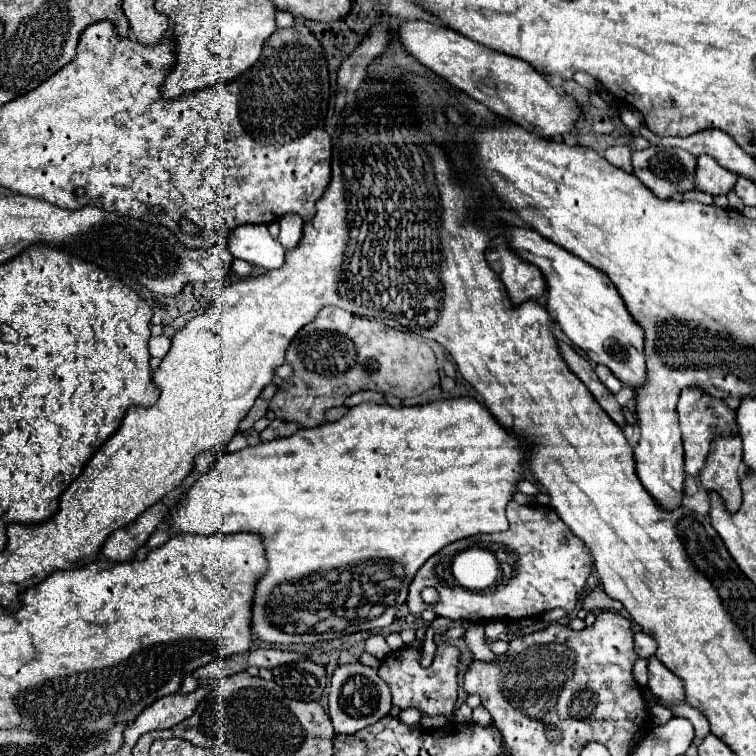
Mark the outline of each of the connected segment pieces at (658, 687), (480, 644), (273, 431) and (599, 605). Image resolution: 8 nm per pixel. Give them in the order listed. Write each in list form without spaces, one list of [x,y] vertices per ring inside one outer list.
[[[656,657],[648,663],[648,687],[664,707],[684,703],[684,683],[672,671],[668,671]]]
[[[482,625],[468,627],[464,639],[466,639],[466,643],[472,649],[472,653],[474,653],[476,659],[480,659],[480,661],[494,661],[496,659],[496,655],[488,649],[488,645],[484,641],[484,627]]]
[[[272,419],[270,425],[260,433],[262,441],[272,441],[272,439],[280,439],[286,435],[292,435],[300,429],[300,423],[296,421],[280,421],[280,419]]]
[[[596,587],[586,599],[584,599],[584,609],[586,611],[596,611],[596,609],[606,609],[606,611],[620,611],[622,603],[610,599],[608,595],[604,597],[604,591],[600,587]]]

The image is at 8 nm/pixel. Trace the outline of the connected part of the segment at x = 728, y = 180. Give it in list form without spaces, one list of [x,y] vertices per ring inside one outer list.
[[[710,155],[698,157],[698,169],[696,169],[696,183],[704,193],[710,195],[726,195],[734,183],[738,181],[738,175],[720,167],[716,159]]]

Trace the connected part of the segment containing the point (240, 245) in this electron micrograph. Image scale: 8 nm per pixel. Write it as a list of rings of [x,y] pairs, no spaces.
[[[264,225],[232,229],[226,247],[234,257],[264,269],[276,269],[284,263],[284,247],[270,237]]]

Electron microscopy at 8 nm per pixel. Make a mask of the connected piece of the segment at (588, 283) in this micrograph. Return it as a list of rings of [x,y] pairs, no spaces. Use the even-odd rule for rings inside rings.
[[[510,229],[510,249],[536,265],[546,277],[548,301],[546,307],[550,315],[558,321],[560,329],[570,337],[574,345],[586,351],[588,359],[606,365],[624,385],[642,387],[646,381],[646,361],[644,361],[644,329],[634,321],[630,311],[624,307],[614,283],[600,269],[584,263],[580,257],[568,253],[556,243],[542,237],[532,229]]]

